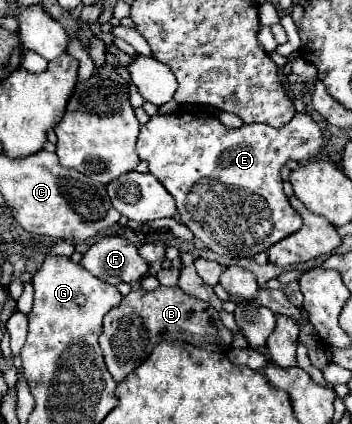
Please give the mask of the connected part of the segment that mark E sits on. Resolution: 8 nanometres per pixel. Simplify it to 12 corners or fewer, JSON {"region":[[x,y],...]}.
{"region":[[306,111],[280,129],[154,115],[136,153],[214,253],[302,227],[281,169],[318,157]]}

